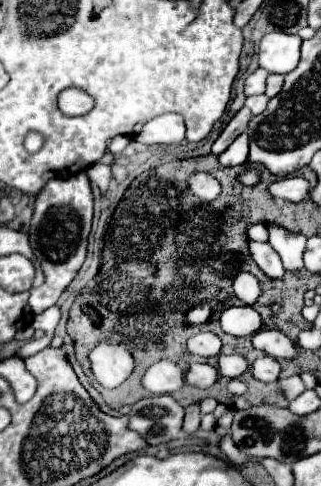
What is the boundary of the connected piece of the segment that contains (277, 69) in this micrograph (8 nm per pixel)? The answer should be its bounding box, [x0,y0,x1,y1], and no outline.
[259,32,301,74]

